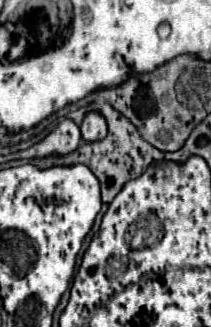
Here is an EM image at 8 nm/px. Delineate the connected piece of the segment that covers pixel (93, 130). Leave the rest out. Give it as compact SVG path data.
M88 113L80 125L80 133L84 141L100 141L106 137L108 127L100 113Z

